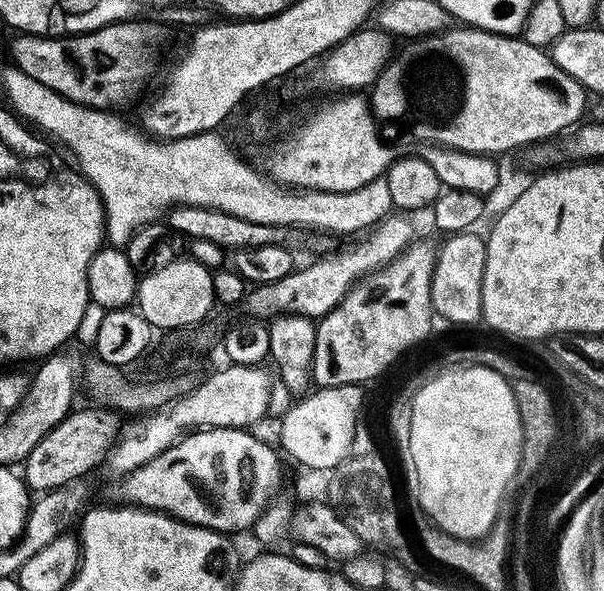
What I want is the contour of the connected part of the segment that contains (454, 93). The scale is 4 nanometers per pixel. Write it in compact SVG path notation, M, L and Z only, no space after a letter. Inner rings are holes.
M450 27L444 33L436 33L430 37L419 37L396 50L385 69L371 86L371 112L378 122L390 121L393 125L402 125L417 141L422 141L422 146L436 147L438 149L458 149L463 153L480 153L482 155L498 155L509 153L512 149L518 151L526 147L556 138L566 131L572 130L582 120L585 113L585 97L587 91L567 71L563 71L553 62L552 56L546 50L527 43L521 37L504 37L487 31L479 31L468 27Z

